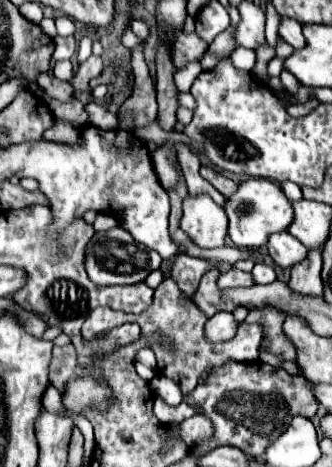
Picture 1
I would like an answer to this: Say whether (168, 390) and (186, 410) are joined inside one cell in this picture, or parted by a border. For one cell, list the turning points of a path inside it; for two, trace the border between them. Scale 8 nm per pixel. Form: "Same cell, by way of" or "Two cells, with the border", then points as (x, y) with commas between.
Two cells, with the border (155, 397), (159, 397), (160, 399), (163, 399), (166, 403), (169, 403), (173, 406), (178, 406), (184, 400)

